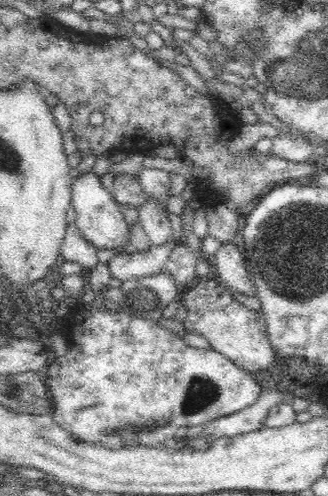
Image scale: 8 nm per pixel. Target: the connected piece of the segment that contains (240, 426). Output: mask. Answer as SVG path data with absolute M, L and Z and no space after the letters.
M264 389L255 404L251 404L235 414L209 421L201 434L207 438L209 436L213 436L215 439L219 437L231 438L253 432L253 430L264 429L265 418L269 414L269 410L275 408L281 401L293 398L284 390Z

